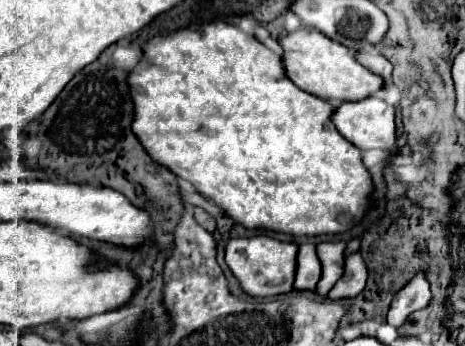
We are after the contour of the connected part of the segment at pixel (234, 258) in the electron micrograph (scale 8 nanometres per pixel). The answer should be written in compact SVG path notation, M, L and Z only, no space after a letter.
M257 235L251 239L239 237L231 239L225 247L225 261L239 279L245 293L251 297L275 297L289 293L293 289L295 269L297 269L297 243L283 243L267 235Z

